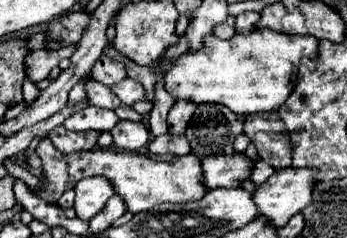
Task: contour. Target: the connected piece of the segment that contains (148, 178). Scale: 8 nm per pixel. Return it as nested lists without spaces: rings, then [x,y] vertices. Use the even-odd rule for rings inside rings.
[[[46,137],[36,147],[36,153],[42,159],[42,185],[39,189],[29,189],[48,203],[56,203],[66,189],[74,189],[74,185],[84,177],[106,177],[114,193],[120,195],[130,213],[142,213],[152,209],[158,203],[188,203],[204,197],[206,189],[200,185],[200,159],[196,155],[176,157],[172,161],[154,161],[148,155],[140,155],[134,151],[116,151],[116,149],[90,149],[90,151],[74,151],[70,155],[58,151],[52,141]]]

